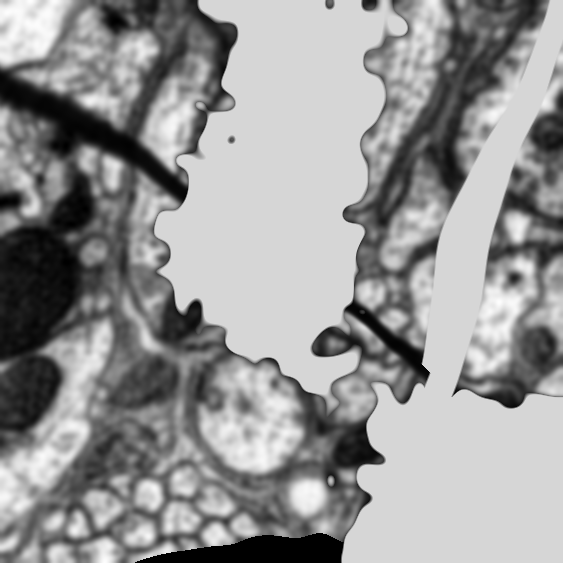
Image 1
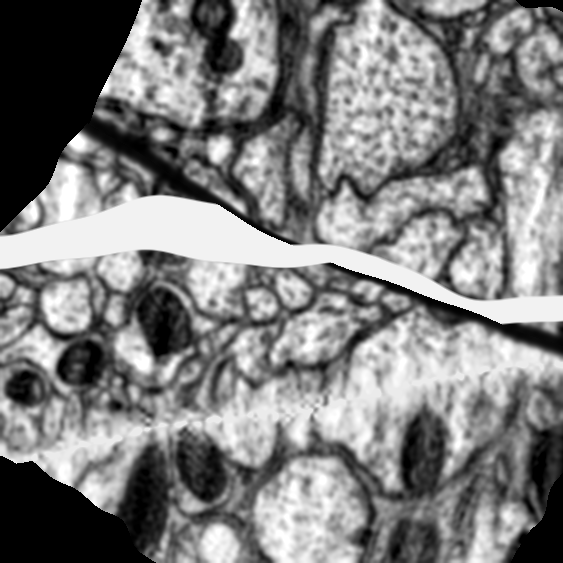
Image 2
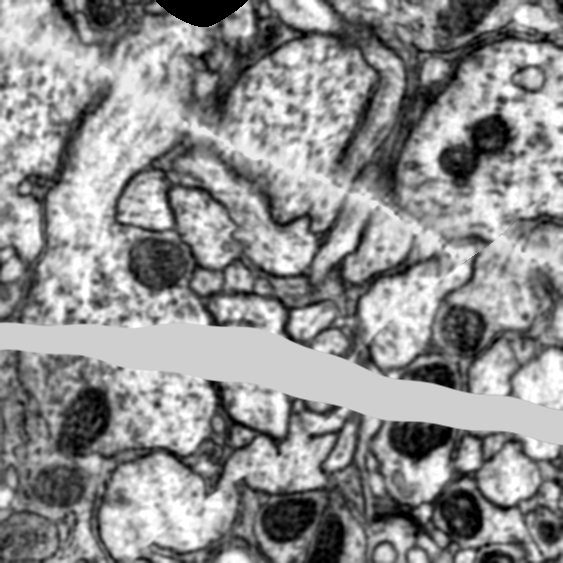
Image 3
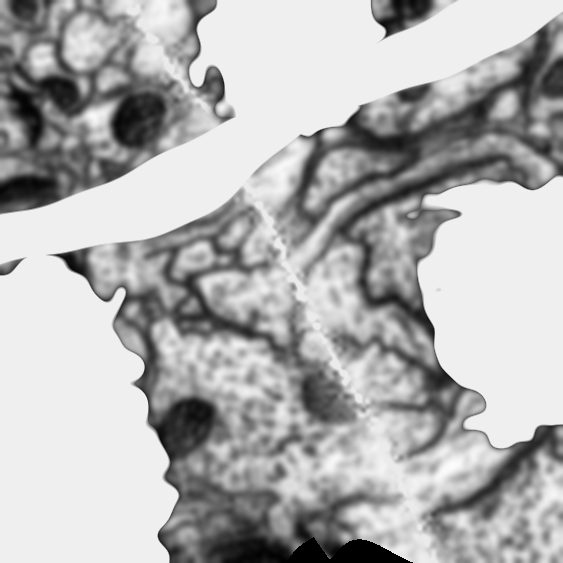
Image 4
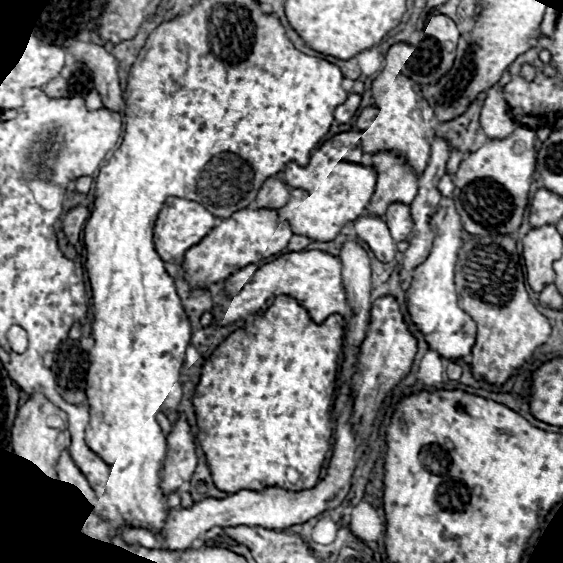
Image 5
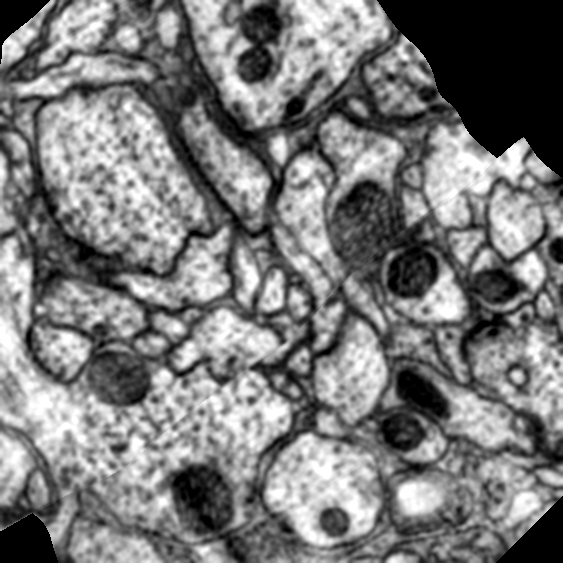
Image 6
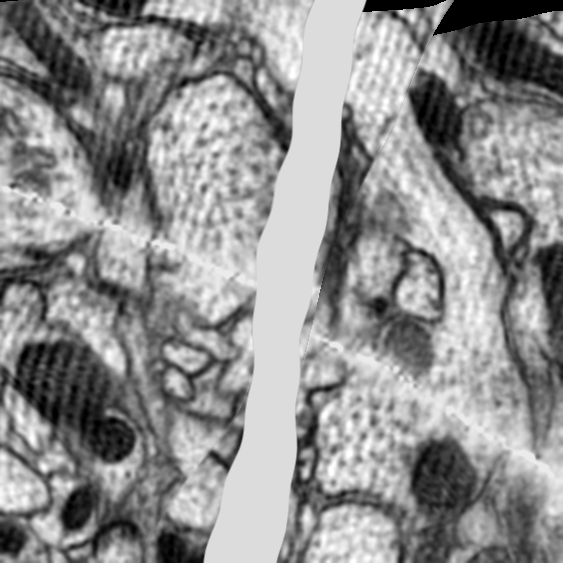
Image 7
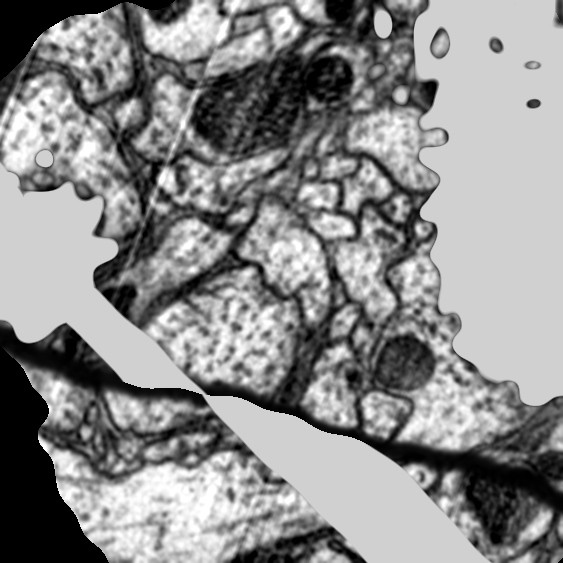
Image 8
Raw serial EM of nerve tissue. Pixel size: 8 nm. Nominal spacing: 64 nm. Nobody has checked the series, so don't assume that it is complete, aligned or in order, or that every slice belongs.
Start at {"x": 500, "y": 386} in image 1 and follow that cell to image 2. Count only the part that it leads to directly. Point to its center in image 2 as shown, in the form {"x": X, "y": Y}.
{"x": 164, "y": 325}

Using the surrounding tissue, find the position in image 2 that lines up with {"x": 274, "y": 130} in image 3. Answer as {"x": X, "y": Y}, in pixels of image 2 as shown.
{"x": 398, "y": 117}

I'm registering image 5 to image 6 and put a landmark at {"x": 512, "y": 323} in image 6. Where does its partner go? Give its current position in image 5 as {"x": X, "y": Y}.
{"x": 562, "y": 121}

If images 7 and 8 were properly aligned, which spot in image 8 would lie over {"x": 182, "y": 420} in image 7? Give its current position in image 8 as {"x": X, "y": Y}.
{"x": 368, "y": 143}

